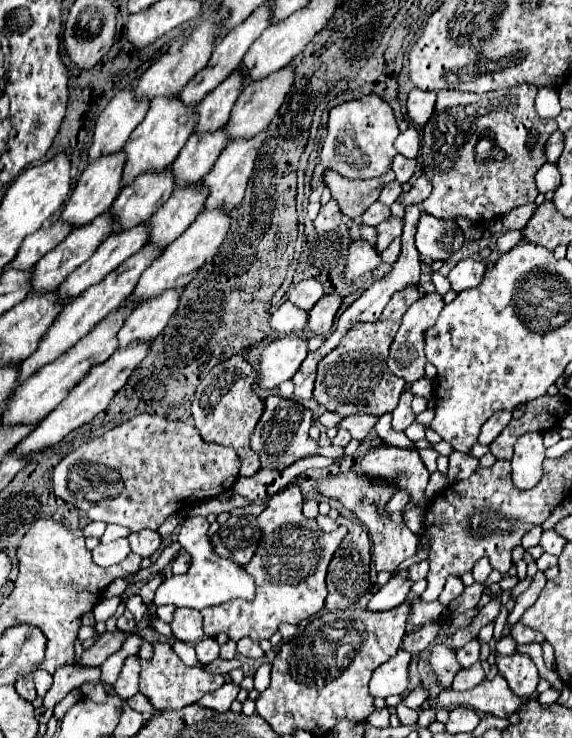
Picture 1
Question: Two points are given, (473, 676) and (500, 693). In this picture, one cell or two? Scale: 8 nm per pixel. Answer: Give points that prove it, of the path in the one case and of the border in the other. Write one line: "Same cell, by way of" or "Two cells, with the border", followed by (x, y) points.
Two cells, with the border (452, 689), (457, 691), (471, 690), (472, 688), (478, 686), (478, 684), (480, 684), (482, 680), (485, 680)

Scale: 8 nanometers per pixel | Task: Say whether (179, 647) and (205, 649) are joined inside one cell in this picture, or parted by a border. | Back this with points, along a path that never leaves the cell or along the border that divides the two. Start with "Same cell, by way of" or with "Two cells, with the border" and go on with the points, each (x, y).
Two cells, with the border (193, 645), (196, 649), (196, 656), (198, 657), (198, 662), (204, 665)

